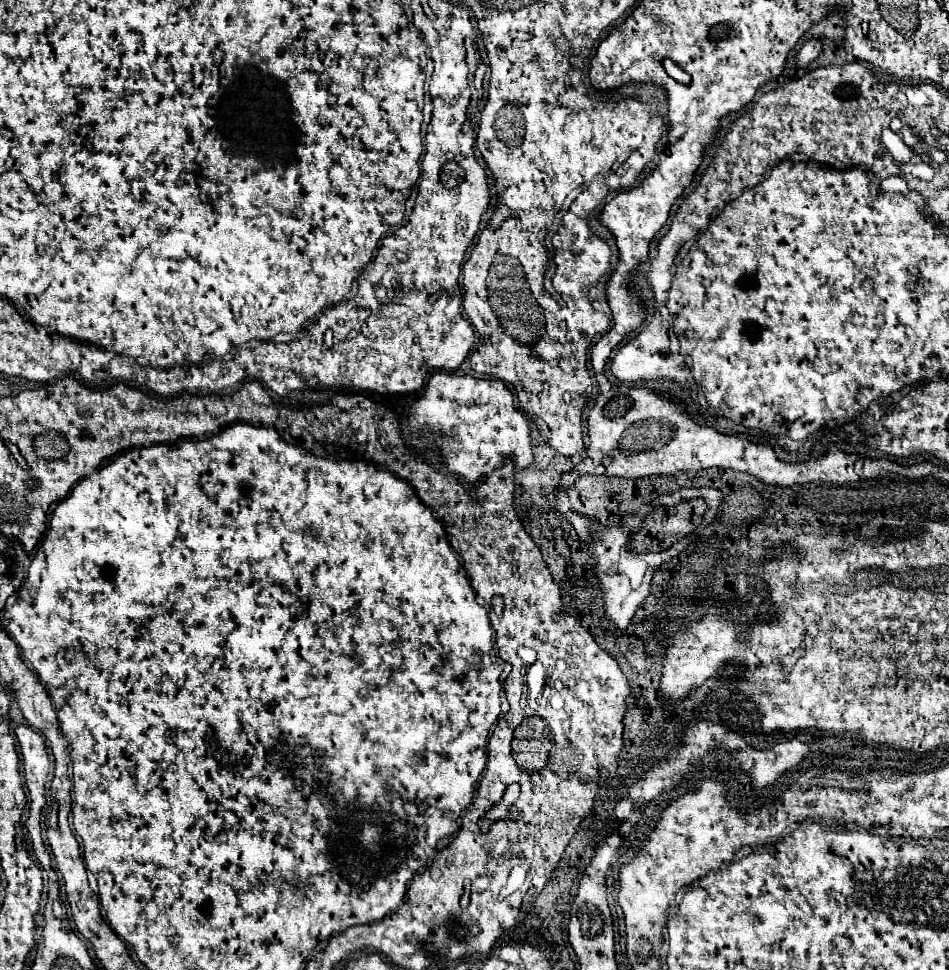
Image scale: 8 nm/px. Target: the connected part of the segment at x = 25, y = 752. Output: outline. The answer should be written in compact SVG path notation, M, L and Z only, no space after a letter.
M17 726L15 728L15 736L17 736L17 742L19 742L19 750L21 750L21 756L23 756L23 768L25 768L25 784L27 784L27 790L29 790L29 800L31 800L31 806L29 806L29 818L25 822L27 830L29 830L29 836L31 836L31 846L33 846L33 854L41 864L43 870L47 872L49 880L47 880L47 886L49 886L49 900L57 900L59 898L59 886L57 886L57 874L51 870L51 858L45 850L45 844L43 844L43 838L41 838L41 808L45 806L45 784L47 784L47 774L49 774L49 754L47 754L47 748L45 748L45 740L41 738L39 732L35 732L33 728L29 726Z

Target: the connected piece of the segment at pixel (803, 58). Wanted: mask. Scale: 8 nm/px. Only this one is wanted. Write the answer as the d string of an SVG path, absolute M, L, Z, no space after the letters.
M811 38L811 40L807 40L801 48L799 48L799 52L797 52L797 56L795 56L795 64L797 64L797 68L807 68L819 54L821 54L821 40L815 40L815 38Z

